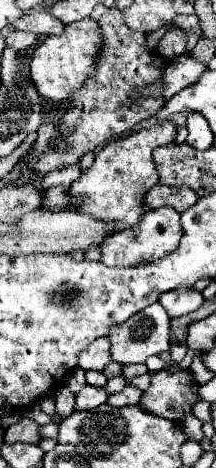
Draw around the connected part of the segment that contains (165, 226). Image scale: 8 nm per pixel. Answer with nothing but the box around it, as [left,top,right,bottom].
[101,207,183,267]

